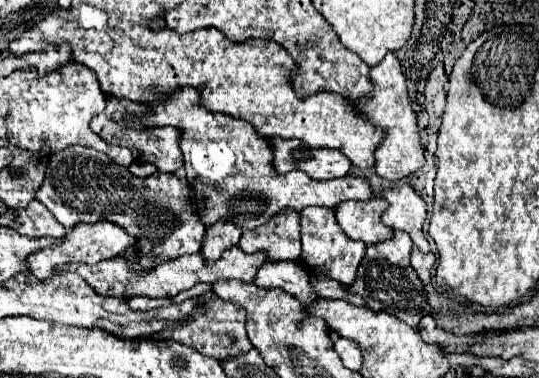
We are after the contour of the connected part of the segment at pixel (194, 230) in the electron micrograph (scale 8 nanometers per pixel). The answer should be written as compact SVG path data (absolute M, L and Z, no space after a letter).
M73 145L53 155L37 199L65 229L71 229L77 223L95 223L99 219L121 225L129 235L137 237L141 269L151 269L185 253L201 253L203 247L205 225L193 211L187 181L159 171L153 173L153 177L137 179L129 169L109 161L95 149Z

